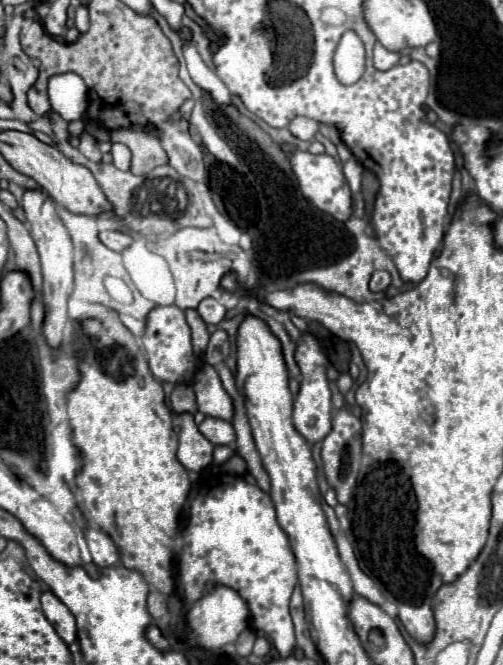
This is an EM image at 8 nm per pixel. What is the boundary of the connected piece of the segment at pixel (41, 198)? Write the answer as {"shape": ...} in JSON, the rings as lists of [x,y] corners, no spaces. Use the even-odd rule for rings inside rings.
{"shape":[[[24,190],[24,198],[22,198],[22,208],[30,226],[30,234],[36,242],[40,260],[42,260],[42,274],[44,274],[44,288],[42,288],[42,298],[46,304],[46,318],[44,318],[44,338],[52,348],[58,348],[62,344],[62,330],[64,324],[68,320],[66,314],[66,302],[68,296],[72,292],[74,286],[74,274],[72,274],[72,242],[68,236],[66,226],[62,224],[62,220],[58,218],[54,200],[44,194],[42,190]]]}

